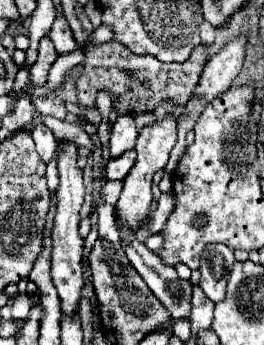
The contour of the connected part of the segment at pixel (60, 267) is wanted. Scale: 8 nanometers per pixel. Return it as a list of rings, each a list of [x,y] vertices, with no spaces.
[[[66,142],[60,160],[58,160],[58,170],[60,170],[60,186],[58,186],[58,212],[56,212],[56,220],[54,220],[54,232],[52,232],[52,240],[54,240],[54,248],[52,248],[52,282],[58,290],[60,302],[62,302],[62,310],[64,312],[72,312],[78,308],[78,300],[80,300],[80,290],[84,286],[82,280],[82,244],[84,240],[78,234],[78,222],[80,222],[80,208],[84,202],[84,184],[82,184],[82,170],[76,166],[76,146],[72,142]]]

